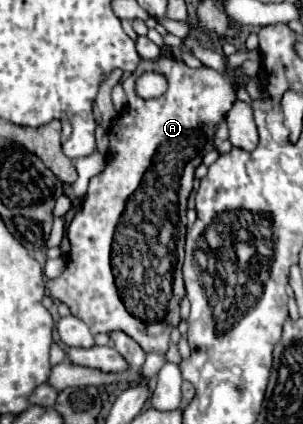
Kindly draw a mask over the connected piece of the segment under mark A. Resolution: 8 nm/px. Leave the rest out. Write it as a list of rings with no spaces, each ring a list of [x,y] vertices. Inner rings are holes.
[[[164,53],[156,61],[140,59],[140,65],[136,67],[134,73],[130,73],[122,81],[122,87],[128,97],[128,105],[126,105],[128,109],[124,109],[108,127],[110,147],[108,147],[106,167],[102,169],[102,173],[90,179],[88,193],[80,205],[80,211],[66,227],[66,237],[70,241],[68,265],[60,277],[48,281],[48,289],[50,289],[50,295],[66,303],[72,315],[82,319],[92,333],[124,331],[144,349],[144,353],[164,355],[168,351],[170,331],[180,323],[180,303],[186,295],[184,279],[182,279],[182,263],[184,263],[184,237],[186,237],[186,225],[188,225],[186,203],[192,193],[194,169],[202,163],[204,153],[214,149],[214,133],[218,129],[218,123],[226,117],[230,107],[234,105],[236,91],[222,73],[206,65],[192,69],[184,61],[176,61],[174,57],[168,57]],[[142,71],[160,71],[168,77],[168,89],[162,97],[146,101],[134,93],[134,79]]]

